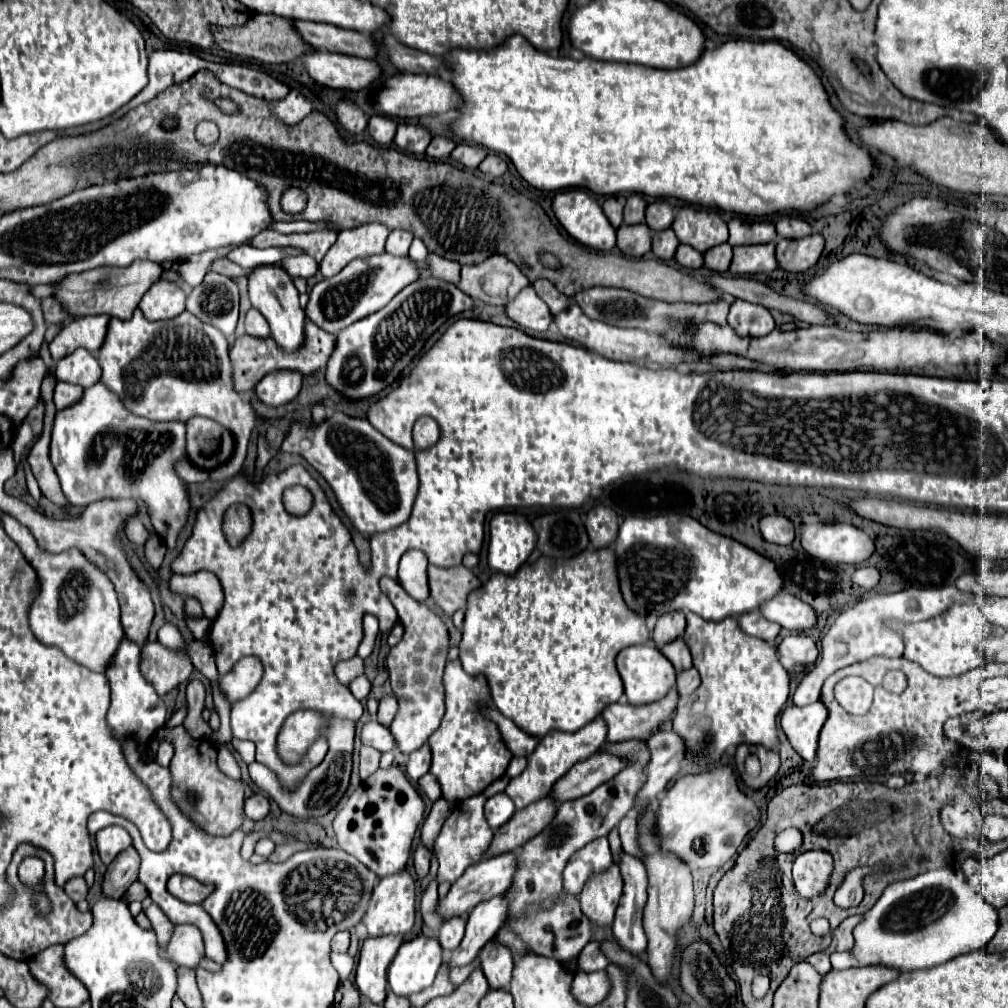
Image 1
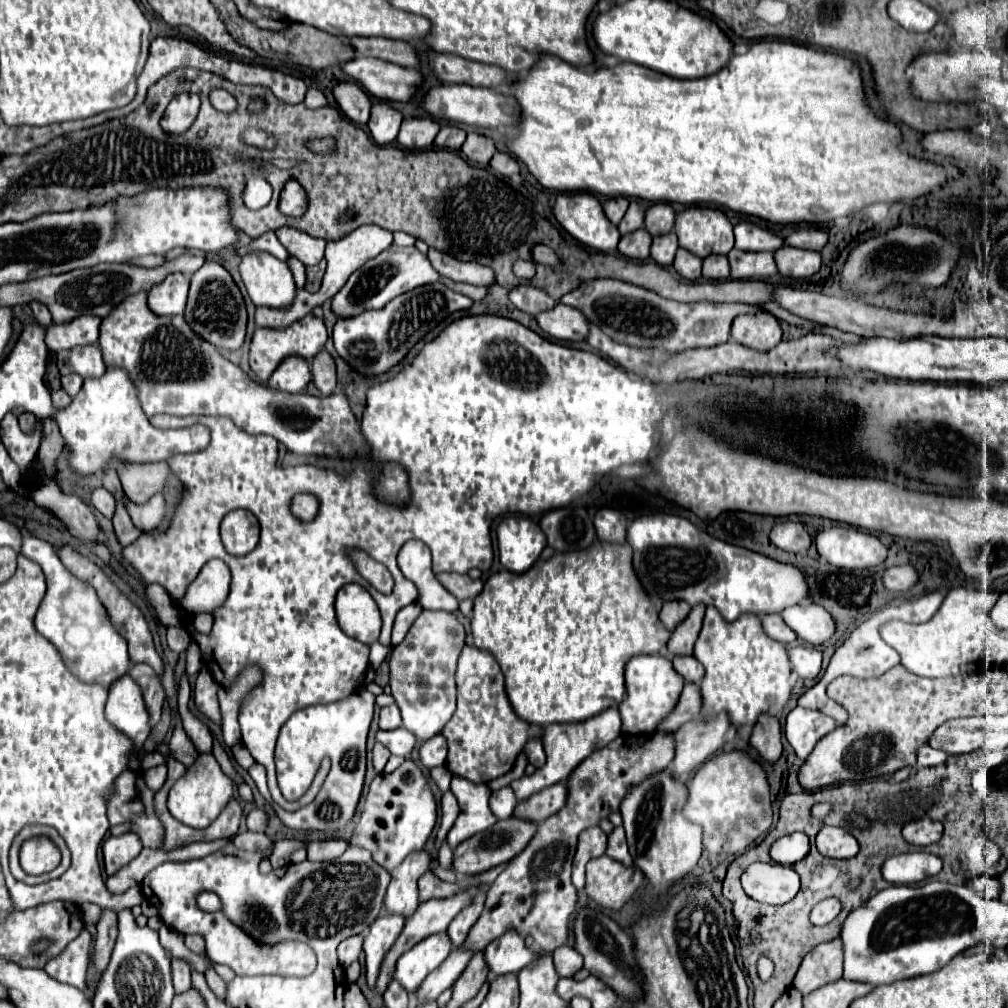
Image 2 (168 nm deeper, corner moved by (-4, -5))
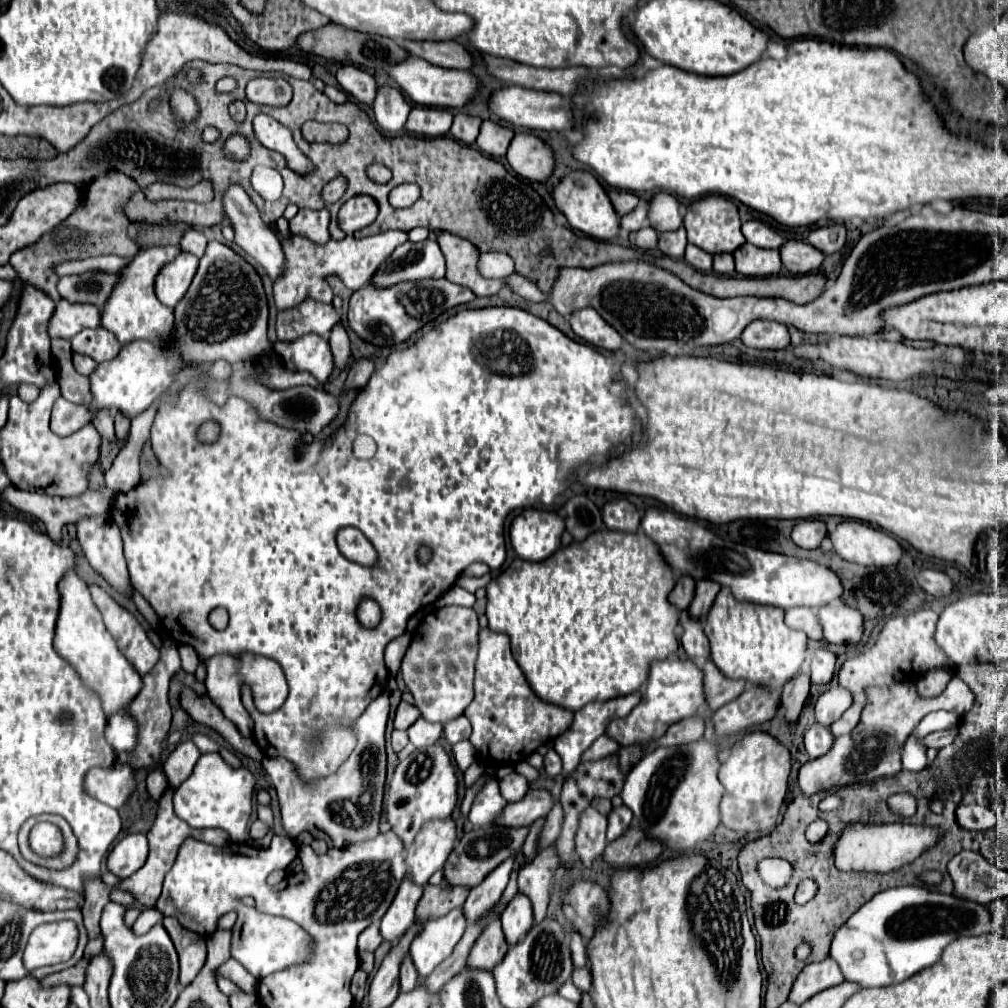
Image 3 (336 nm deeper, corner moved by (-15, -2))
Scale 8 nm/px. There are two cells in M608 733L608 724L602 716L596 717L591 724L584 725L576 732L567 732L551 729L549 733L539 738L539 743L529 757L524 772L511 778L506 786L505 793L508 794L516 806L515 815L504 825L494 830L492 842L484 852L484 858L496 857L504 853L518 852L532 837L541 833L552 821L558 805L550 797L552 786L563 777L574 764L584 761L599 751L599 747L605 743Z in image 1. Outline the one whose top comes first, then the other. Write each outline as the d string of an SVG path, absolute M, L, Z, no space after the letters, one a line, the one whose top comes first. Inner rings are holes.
M602 716L596 717L591 724L584 725L576 732L567 732L551 729L549 733L539 738L539 743L529 757L524 772L511 778L506 786L505 793L512 799L517 810L524 809L527 805L549 796L552 786L563 777L574 764L584 761L599 751L605 743L608 733L608 724Z
M547 796L524 809L516 810L510 820L494 830L492 842L484 852L484 858L518 852L519 848L547 827L557 808L557 803Z

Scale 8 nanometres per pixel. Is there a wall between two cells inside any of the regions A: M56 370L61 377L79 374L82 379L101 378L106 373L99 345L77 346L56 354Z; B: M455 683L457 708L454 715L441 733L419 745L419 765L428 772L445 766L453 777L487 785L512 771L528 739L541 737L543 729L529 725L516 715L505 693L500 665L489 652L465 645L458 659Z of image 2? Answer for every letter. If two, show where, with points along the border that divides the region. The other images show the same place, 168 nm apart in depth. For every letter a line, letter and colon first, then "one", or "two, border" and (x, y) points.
A: one
B: two, border (441, 732), (446, 743), (445, 765)

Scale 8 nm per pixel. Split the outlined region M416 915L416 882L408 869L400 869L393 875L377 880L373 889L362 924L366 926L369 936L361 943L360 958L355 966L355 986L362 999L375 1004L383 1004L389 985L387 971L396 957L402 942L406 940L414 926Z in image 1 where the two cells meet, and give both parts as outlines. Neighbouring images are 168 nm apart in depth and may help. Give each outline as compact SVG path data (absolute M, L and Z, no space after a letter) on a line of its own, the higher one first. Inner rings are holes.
M400 869L393 875L388 875L377 880L373 889L372 898L369 902L362 924L366 926L369 936L378 937L385 934L403 935L408 937L414 926L416 915L416 882L408 869Z
M385 934L378 937L367 936L361 943L360 958L355 966L355 986L364 1001L384 1003L389 988L387 971L406 938L401 934Z

